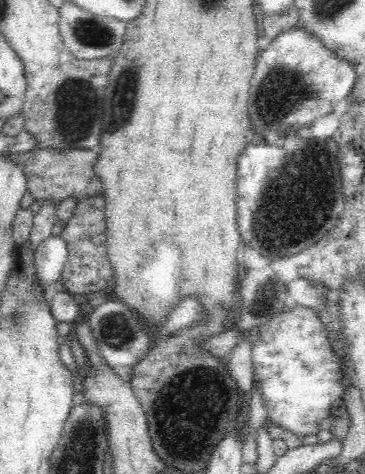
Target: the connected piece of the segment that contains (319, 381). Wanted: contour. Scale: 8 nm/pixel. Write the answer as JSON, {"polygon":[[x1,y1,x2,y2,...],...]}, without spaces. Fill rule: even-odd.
{"polygon":[[292,304,272,320,262,324,260,340,251,348,254,377,260,383,264,403,268,407,268,418,274,424,291,430,296,436,307,441,308,435,316,435,317,422,329,416,330,405,343,398,341,368,330,348,330,341,314,309]]}

